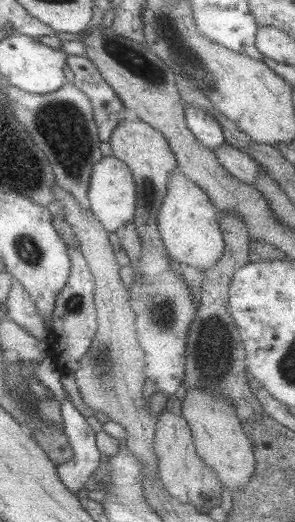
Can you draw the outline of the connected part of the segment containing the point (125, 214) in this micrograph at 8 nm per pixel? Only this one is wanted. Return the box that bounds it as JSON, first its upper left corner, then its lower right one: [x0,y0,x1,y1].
[87,156,136,232]

